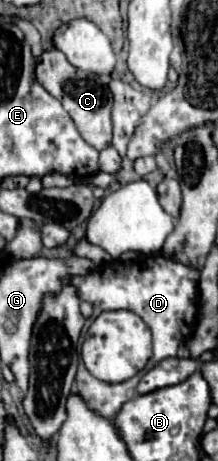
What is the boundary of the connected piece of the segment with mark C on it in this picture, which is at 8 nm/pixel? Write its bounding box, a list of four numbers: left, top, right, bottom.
[37,49,113,151]

